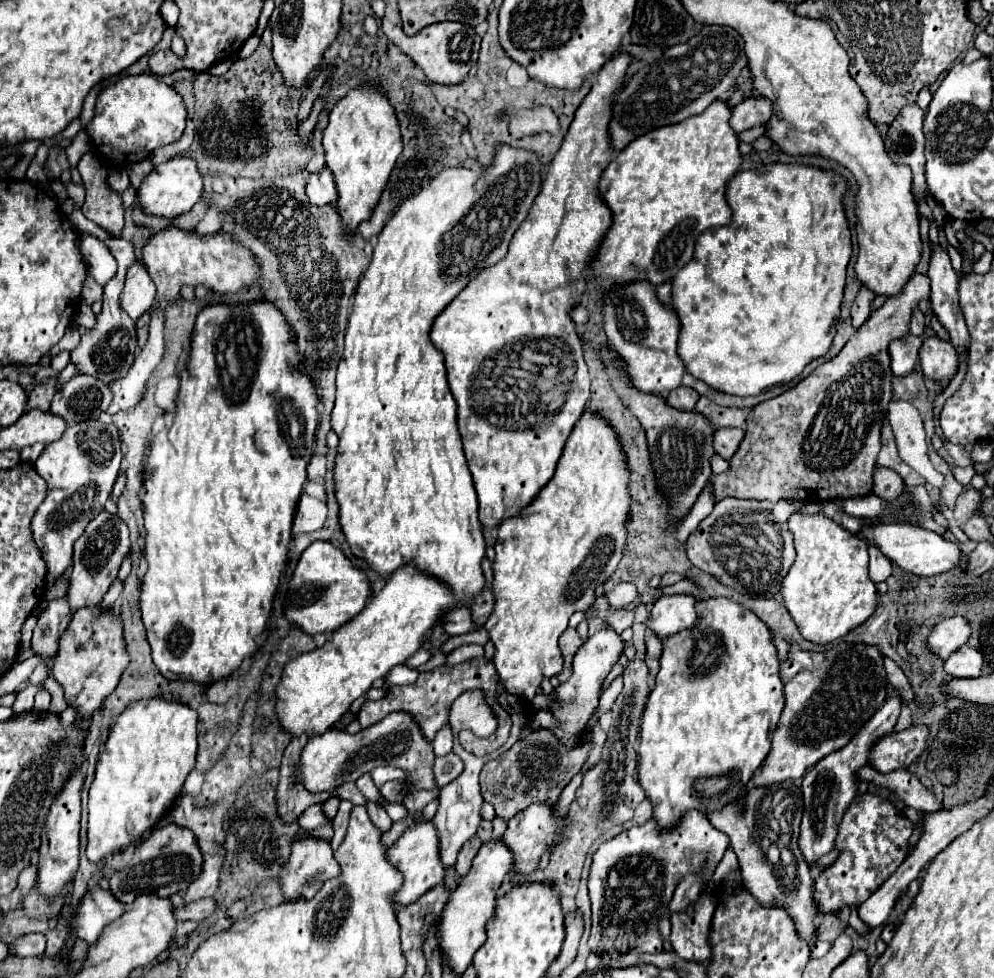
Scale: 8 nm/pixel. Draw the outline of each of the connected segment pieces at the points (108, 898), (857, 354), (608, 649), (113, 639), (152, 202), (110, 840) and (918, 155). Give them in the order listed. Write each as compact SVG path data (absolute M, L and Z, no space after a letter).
M93 888L81 900L77 918L73 922L75 926L73 934L77 938L87 940L89 944L95 944L101 932L105 930L105 926L115 922L123 912L125 912L125 906L119 900L115 900L111 892Z
M915 274L897 298L867 318L833 360L815 368L795 388L757 404L747 416L747 432L731 458L731 468L711 478L715 500L735 496L819 502L871 494L881 428L891 402L893 372L887 348L891 340L909 334L913 310L929 296L931 280Z
M613 628L599 630L575 654L575 658L573 658L573 676L551 692L551 696L555 700L553 702L553 714L563 724L561 728L553 730L553 734L565 746L573 746L577 734L581 734L585 730L585 726L587 726L593 710L597 708L601 684L603 684L603 680L607 678L607 674L611 672L613 664L619 660L621 654L623 654L623 640L621 640L621 636Z
M79 608L73 612L67 632L59 640L59 652L53 662L51 674L65 690L67 704L79 706L79 720L87 722L89 716L101 708L103 700L115 690L123 670L129 664L127 646L123 644L123 620L111 610Z
M175 156L173 160L153 168L153 172L143 180L137 198L147 214L175 218L179 214L189 212L201 198L203 198L203 176L193 158Z
M163 698L133 702L115 722L105 742L105 750L99 756L95 780L89 788L89 818L87 818L87 858L89 862L101 862L127 846L143 842L157 822L181 796L185 778L195 768L197 754L197 712L185 704L167 702Z
M907 104L899 116L889 124L885 134L885 150L897 164L907 164L913 172L913 194L925 198L925 136L923 136L925 112L919 104Z

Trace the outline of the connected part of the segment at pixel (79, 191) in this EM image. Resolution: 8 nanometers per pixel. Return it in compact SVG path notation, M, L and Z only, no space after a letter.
M72 181L63 184L67 189L68 196L73 198L75 204L83 204L86 196L86 188L81 184L75 184Z

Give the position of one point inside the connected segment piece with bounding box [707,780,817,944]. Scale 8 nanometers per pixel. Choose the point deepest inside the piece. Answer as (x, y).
(764, 834)

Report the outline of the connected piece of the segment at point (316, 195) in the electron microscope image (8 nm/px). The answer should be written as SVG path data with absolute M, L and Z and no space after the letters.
M323 168L317 174L311 174L311 180L307 184L307 196L309 196L309 202L315 206L337 204L339 194L335 192L335 178L331 176L329 168Z

